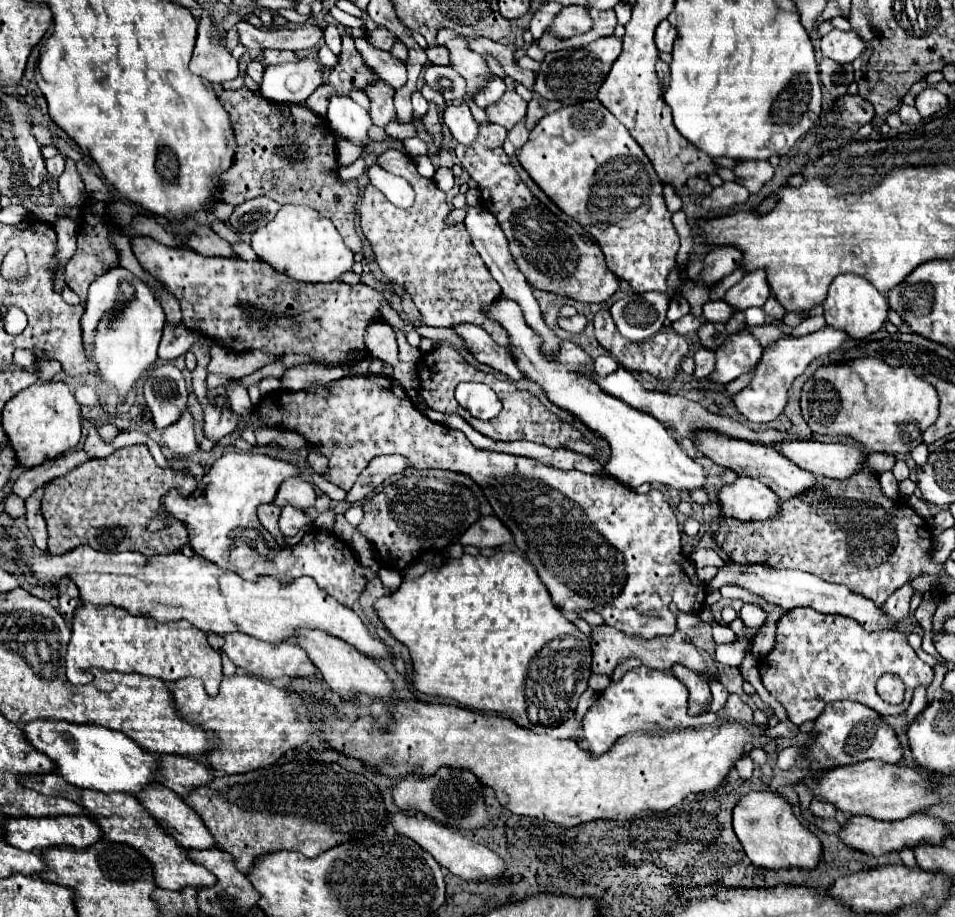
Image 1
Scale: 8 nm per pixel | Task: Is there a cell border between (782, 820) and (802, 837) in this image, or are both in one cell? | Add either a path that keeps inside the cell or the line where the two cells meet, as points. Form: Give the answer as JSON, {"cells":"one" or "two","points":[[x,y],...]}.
{"cells":"one","points":[[791,829]]}

